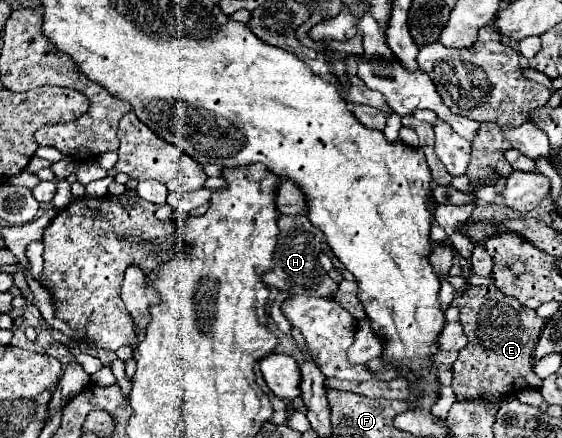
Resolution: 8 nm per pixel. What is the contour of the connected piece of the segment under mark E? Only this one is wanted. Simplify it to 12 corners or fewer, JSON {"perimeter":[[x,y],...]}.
{"perimeter":[[450,276],[468,344],[452,390],[500,400],[540,388],[534,310]]}

